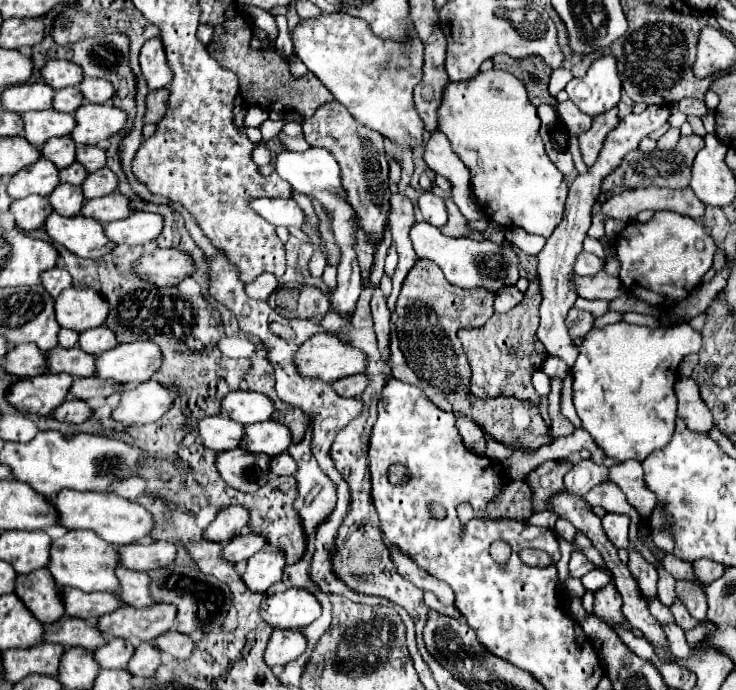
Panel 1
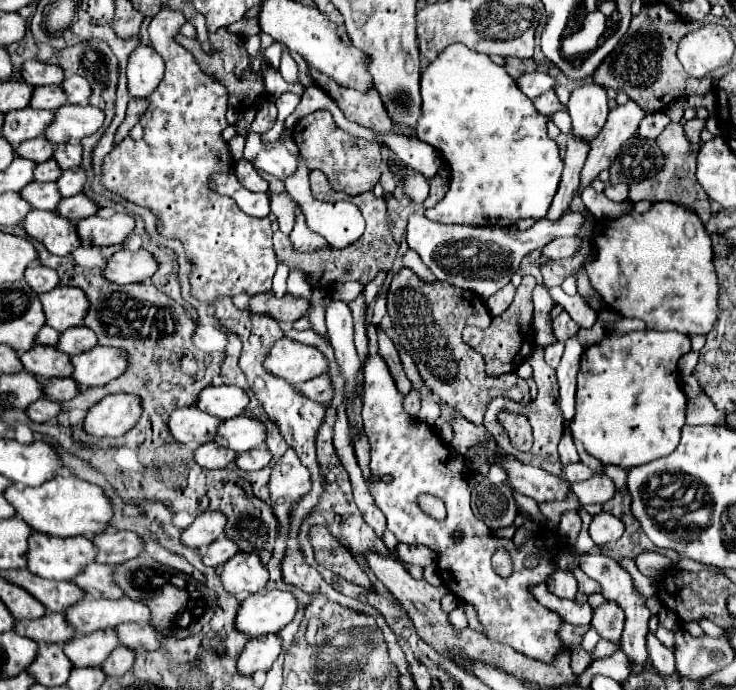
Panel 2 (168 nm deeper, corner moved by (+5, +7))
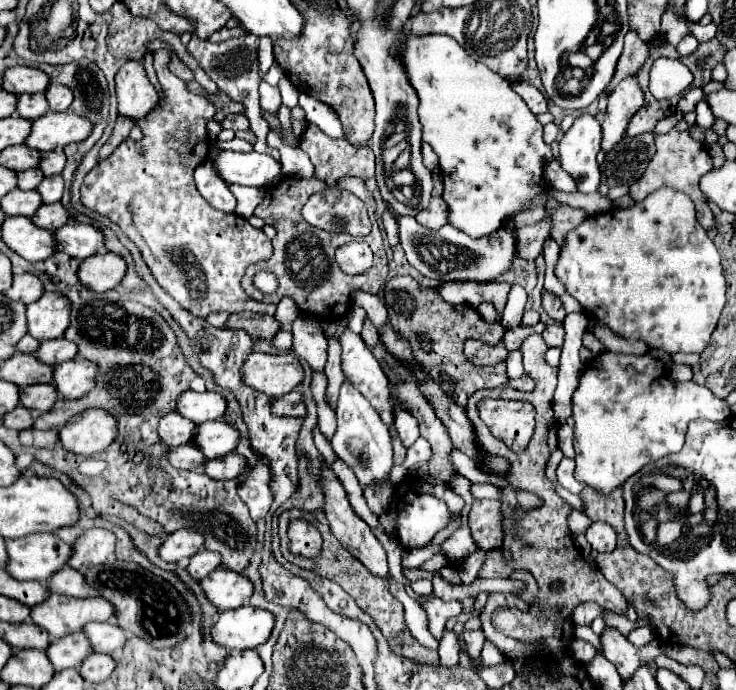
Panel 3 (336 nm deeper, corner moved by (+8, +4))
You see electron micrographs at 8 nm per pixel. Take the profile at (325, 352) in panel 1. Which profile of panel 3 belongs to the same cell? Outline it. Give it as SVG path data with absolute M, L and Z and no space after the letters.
M248 354L240 372L244 384L270 398L296 390L304 378L304 368L294 354Z

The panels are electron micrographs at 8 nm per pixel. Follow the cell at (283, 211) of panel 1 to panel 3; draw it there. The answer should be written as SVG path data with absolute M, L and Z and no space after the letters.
M200 164L194 172L194 180L196 180L196 188L198 192L208 200L210 206L214 206L216 210L222 212L234 212L236 208L236 200L234 194L230 192L228 184L222 182L214 172L210 164Z

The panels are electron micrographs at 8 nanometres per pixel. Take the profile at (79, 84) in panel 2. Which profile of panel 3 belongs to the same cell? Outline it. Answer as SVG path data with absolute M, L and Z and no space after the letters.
M50 84L44 92L46 100L48 100L48 106L52 112L66 112L68 106L72 104L74 100L74 94L70 88L62 86L62 84Z

